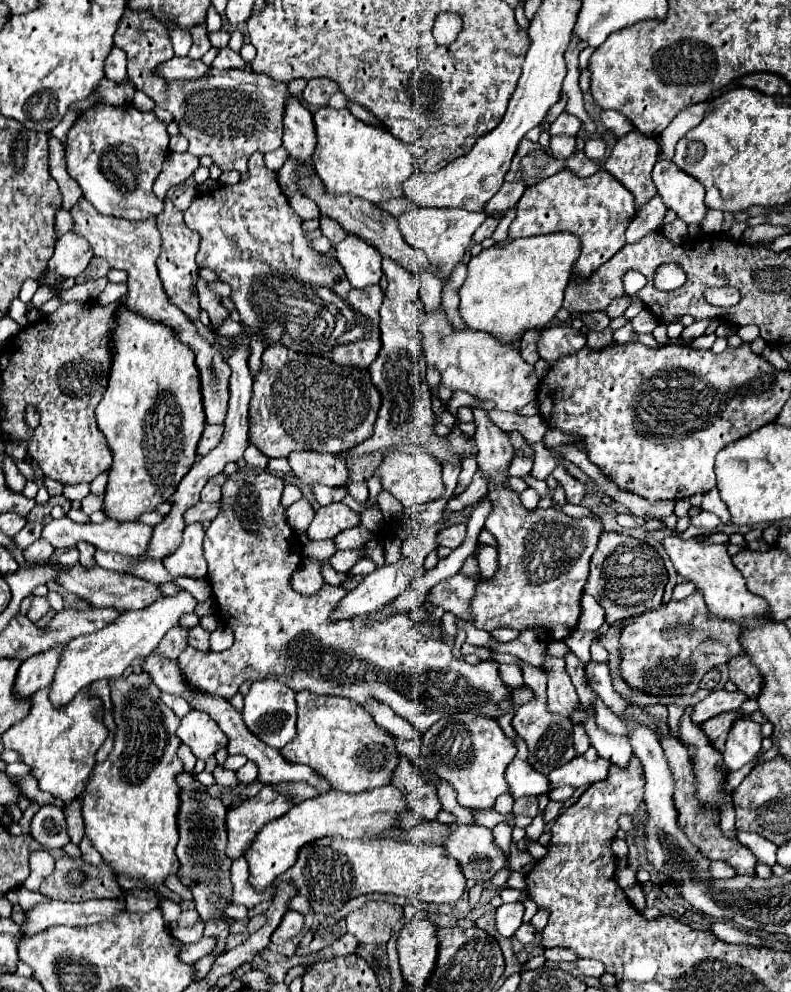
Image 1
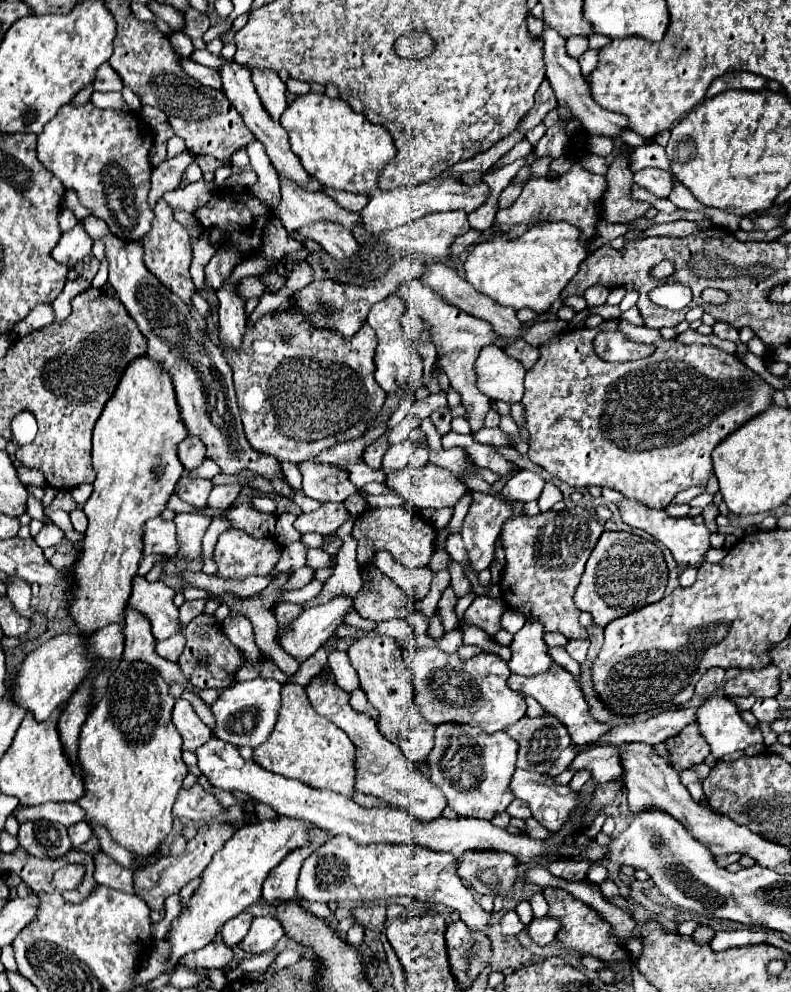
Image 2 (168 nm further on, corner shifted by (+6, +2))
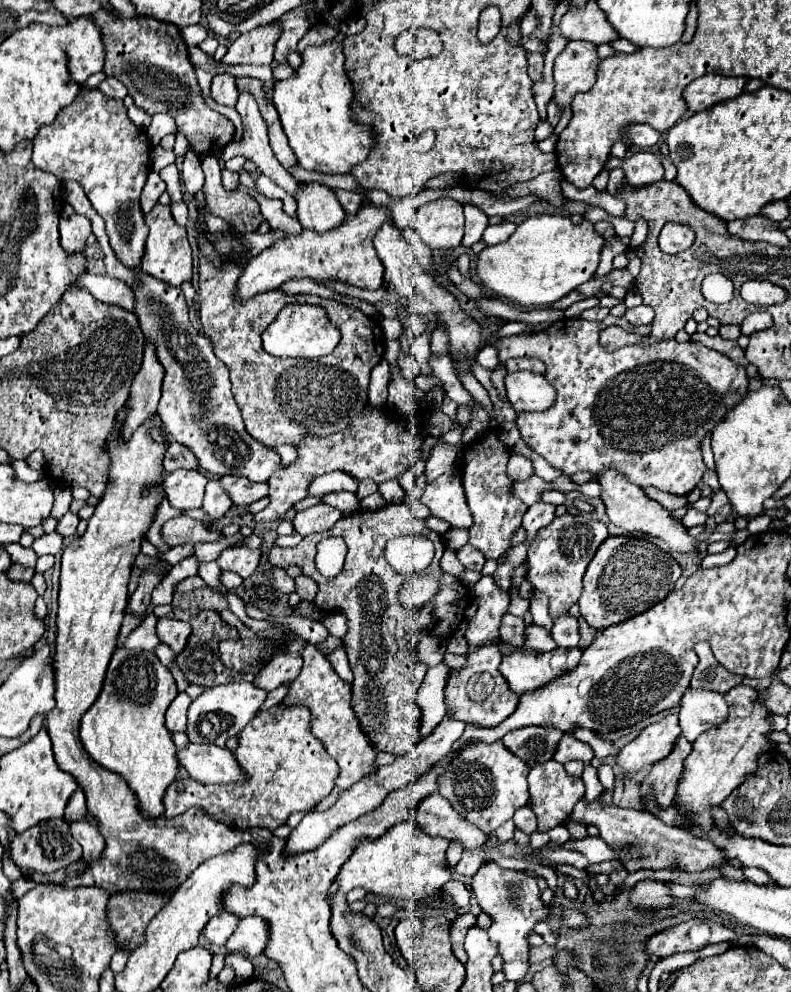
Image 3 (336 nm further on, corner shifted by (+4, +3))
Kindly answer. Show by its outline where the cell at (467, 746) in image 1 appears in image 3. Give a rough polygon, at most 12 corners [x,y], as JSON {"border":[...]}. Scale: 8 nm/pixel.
{"border":[[470,745],[440,795],[492,835],[528,805],[526,761]]}

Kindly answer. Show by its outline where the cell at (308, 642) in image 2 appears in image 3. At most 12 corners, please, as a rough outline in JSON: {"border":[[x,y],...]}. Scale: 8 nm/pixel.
{"border":[[298,637],[288,643],[288,655],[274,657],[254,677],[254,685],[272,691],[294,681],[302,663]]}

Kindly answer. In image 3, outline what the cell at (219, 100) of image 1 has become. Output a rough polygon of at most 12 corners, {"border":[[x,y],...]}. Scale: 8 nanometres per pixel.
{"border":[[94,13],[104,73],[196,153],[234,125],[212,111],[174,25]]}

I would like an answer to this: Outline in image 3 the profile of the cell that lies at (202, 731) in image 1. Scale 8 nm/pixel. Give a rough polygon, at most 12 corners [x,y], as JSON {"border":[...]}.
{"border":[[186,693],[166,709],[166,727],[174,731],[186,729],[186,709],[192,699]]}

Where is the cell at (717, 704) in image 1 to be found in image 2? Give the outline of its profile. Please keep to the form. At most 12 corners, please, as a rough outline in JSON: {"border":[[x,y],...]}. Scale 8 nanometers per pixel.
{"border":[[698,706],[616,726],[602,744],[656,744],[694,722]]}

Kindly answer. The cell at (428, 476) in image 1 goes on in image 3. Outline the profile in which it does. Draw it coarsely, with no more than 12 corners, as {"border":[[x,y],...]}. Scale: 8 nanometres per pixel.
{"border":[[458,471],[428,483],[420,499],[454,529],[472,515]]}

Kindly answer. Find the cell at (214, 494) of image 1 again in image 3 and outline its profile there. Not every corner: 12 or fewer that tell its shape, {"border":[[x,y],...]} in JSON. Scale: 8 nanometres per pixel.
{"border":[[178,469],[164,477],[176,509],[202,505],[208,477]]}

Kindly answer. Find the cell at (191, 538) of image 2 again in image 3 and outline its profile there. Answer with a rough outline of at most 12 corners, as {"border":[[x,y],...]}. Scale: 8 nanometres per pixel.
{"border":[[218,479],[208,481],[202,509],[212,521],[232,507]]}

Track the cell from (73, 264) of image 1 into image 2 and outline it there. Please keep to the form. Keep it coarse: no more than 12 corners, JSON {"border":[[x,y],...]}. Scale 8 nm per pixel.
{"border":[[80,224],[62,234],[52,258],[74,268],[92,250]]}

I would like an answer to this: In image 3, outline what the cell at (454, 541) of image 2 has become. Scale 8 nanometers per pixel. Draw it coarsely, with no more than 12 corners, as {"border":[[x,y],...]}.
{"border":[[472,545],[458,551],[458,559],[466,569],[482,571],[484,555]]}

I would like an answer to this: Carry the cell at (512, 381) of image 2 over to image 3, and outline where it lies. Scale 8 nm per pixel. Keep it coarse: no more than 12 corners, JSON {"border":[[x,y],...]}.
{"border":[[532,371],[506,375],[514,409],[546,411],[556,391]]}

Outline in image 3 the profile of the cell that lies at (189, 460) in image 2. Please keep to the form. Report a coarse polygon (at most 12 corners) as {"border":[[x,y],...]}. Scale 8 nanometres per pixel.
{"border":[[172,441],[162,463],[166,473],[198,469],[190,449]]}

